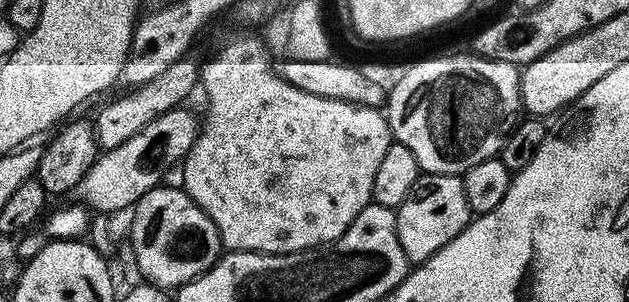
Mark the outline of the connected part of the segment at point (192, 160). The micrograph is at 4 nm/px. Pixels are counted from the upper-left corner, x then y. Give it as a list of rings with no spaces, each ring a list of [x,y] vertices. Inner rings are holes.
[[[254,52],[242,56],[240,60],[229,63],[228,80],[237,82],[232,86],[225,82],[217,86],[213,94],[222,98],[225,102],[213,102],[209,106],[207,124],[200,129],[197,143],[189,150],[189,155],[183,159],[183,167],[186,170],[186,182],[184,191],[191,196],[191,200],[207,216],[213,218],[213,223],[221,229],[221,244],[226,251],[250,250],[256,254],[295,254],[299,250],[312,250],[322,244],[332,244],[345,233],[345,229],[359,216],[359,212],[365,206],[373,202],[373,185],[376,173],[379,172],[379,164],[383,156],[387,156],[387,148],[391,145],[389,133],[389,119],[380,109],[367,106],[353,106],[350,102],[336,102],[323,96],[311,96],[311,92],[303,92],[295,88],[281,78],[280,73],[268,66],[266,55]]]

